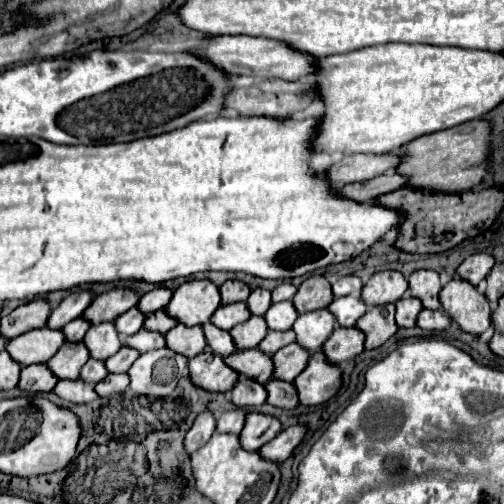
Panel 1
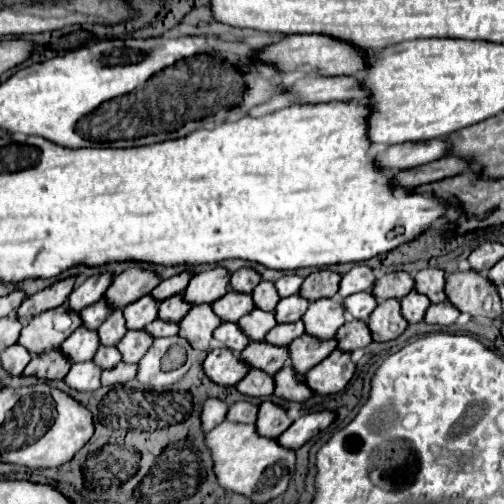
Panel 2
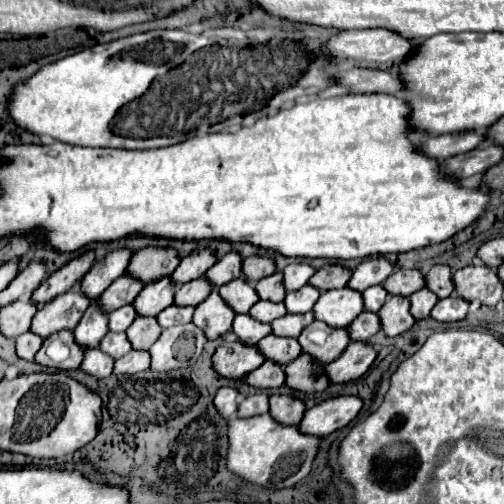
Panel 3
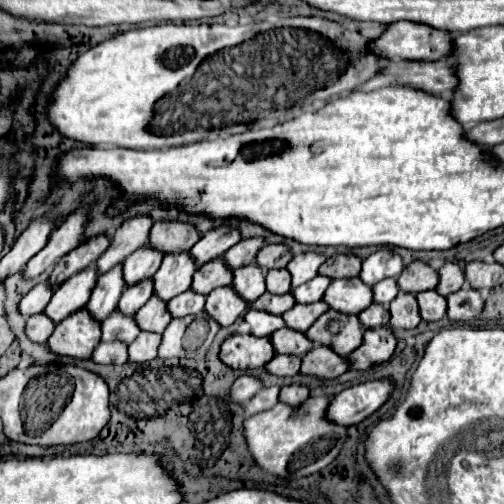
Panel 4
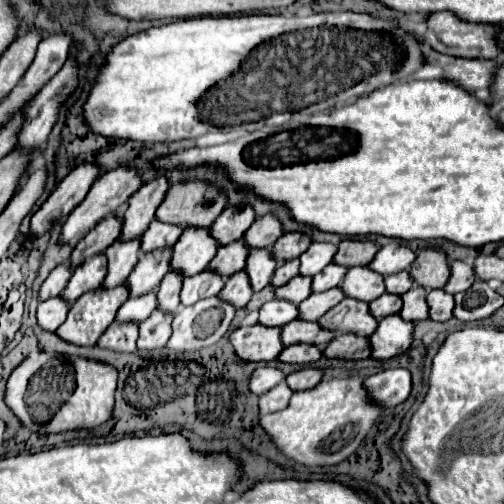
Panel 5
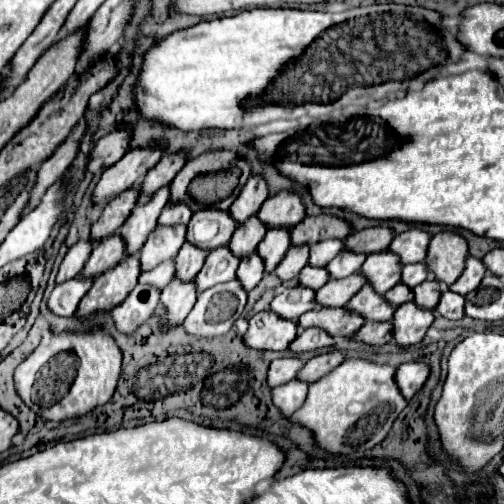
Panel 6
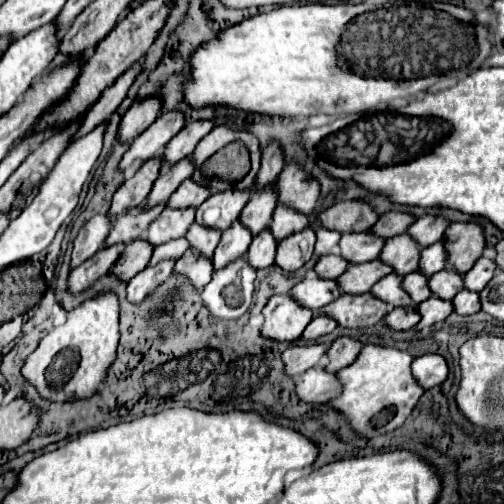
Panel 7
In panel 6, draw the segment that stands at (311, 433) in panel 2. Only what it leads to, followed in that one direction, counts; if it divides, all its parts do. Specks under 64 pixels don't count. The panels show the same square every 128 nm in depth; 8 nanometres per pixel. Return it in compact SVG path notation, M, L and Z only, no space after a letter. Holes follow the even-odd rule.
M406 362L398 366L396 382L400 384L400 390L404 392L404 396L410 400L424 386L428 376L430 376L430 364Z

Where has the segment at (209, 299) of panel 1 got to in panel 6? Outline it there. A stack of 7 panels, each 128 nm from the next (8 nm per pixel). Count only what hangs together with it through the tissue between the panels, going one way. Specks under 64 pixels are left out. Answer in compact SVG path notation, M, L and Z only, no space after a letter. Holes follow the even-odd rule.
M280 190L274 196L270 196L258 210L258 218L264 220L268 228L280 228L280 226L296 226L300 220L304 220L306 208L302 204L302 198L294 190Z

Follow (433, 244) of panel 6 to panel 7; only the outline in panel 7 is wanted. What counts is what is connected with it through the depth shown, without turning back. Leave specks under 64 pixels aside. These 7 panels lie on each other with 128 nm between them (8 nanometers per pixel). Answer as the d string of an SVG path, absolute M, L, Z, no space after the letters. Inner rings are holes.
M456 222L444 234L448 240L448 262L460 274L466 274L486 248L484 228L476 222Z

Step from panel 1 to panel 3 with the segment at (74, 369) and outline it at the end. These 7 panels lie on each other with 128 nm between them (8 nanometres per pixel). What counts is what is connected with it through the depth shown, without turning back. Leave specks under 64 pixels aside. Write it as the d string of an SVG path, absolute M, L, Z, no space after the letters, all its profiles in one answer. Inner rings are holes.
M94 298L84 312L80 324L74 328L76 342L86 348L96 348L102 336L108 332L108 314L100 308L98 298Z

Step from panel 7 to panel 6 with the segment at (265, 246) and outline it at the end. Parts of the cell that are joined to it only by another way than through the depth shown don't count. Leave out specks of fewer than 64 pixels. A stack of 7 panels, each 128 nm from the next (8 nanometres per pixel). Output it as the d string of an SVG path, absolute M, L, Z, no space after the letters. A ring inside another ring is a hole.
M256 250L252 254L248 254L248 256L244 256L236 276L244 284L244 288L252 290L264 276L264 260L262 260L262 256Z

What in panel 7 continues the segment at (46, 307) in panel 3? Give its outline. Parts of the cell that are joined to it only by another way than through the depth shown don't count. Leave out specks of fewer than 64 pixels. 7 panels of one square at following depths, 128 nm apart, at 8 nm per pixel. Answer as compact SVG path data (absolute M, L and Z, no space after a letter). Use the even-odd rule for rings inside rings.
M158 204L152 208L146 208L144 212L140 212L140 208L136 210L128 210L126 214L120 214L112 220L112 230L106 238L106 246L110 244L128 244L136 238L144 238L148 226L152 224L152 220L156 216L160 216L160 212L166 208L166 204Z

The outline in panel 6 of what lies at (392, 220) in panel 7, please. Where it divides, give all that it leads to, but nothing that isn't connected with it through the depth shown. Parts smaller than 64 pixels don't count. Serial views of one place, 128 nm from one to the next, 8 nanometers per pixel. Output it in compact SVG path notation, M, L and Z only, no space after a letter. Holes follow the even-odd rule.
M372 226L372 228L364 228L360 232L354 232L352 236L348 236L344 240L344 246L348 250L354 252L378 252L378 250L386 250L390 246L394 238L394 230L388 226Z

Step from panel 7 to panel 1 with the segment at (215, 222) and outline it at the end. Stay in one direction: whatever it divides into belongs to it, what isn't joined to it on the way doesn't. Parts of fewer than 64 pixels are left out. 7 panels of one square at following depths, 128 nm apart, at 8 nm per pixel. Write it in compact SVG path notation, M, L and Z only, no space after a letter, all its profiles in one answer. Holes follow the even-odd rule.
M136 306L130 308L128 312L124 312L122 316L116 318L116 328L122 336L132 336L136 334L142 326L144 326L144 320L146 320L146 314L142 314Z

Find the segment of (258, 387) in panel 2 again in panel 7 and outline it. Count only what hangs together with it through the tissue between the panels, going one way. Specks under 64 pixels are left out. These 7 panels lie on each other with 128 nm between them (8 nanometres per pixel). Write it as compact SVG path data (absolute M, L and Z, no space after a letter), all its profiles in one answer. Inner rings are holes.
M318 314L318 316L314 316L312 322L306 326L302 338L304 338L304 340L316 340L316 338L320 338L320 336L324 336L324 334L330 334L336 326L338 326L338 324L336 324L334 318L330 318L328 314Z

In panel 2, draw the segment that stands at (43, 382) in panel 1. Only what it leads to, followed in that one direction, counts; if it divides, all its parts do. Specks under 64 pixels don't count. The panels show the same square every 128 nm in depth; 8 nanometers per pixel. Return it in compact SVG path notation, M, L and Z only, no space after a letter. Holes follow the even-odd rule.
M50 350L50 352L44 352L40 356L34 356L30 360L30 364L26 366L24 374L26 376L38 376L38 378L44 378L44 380L60 380L68 374L68 370L72 368L72 362L70 358L60 350Z

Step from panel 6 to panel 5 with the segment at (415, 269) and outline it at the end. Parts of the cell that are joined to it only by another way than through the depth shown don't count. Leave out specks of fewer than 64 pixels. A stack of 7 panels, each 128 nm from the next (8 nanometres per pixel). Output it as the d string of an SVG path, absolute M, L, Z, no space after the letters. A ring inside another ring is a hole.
M402 270L402 272L398 272L398 274L386 276L386 278L384 278L384 284L386 284L386 292L404 294L404 292L408 292L408 290L414 286L414 280L412 280L412 276L410 276L408 270Z

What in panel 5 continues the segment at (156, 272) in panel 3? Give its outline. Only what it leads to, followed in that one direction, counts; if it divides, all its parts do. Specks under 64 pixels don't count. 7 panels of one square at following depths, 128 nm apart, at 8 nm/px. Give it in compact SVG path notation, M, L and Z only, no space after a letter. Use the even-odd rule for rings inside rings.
M192 178L170 184L164 202L158 206L156 216L164 222L188 226L212 226L224 210L224 196L220 188L208 180Z

